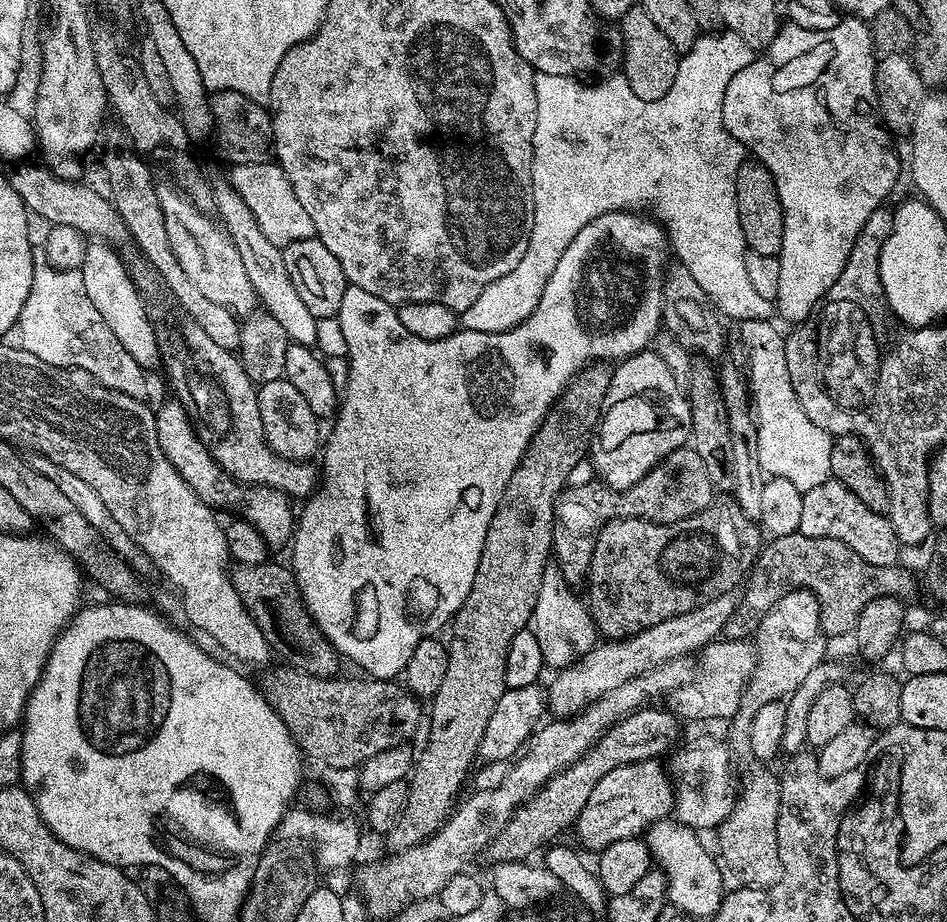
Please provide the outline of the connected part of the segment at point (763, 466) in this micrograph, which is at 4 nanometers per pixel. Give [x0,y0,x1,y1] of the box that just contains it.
[740,320,834,492]

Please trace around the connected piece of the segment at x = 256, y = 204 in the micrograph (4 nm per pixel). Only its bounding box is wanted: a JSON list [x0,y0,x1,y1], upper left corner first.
[226,162,314,250]

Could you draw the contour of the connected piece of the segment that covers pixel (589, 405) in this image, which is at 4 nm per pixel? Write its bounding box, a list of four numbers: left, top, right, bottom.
[386,362,612,852]

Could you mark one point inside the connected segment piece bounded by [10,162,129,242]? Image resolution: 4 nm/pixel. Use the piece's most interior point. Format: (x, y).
(57, 202)

